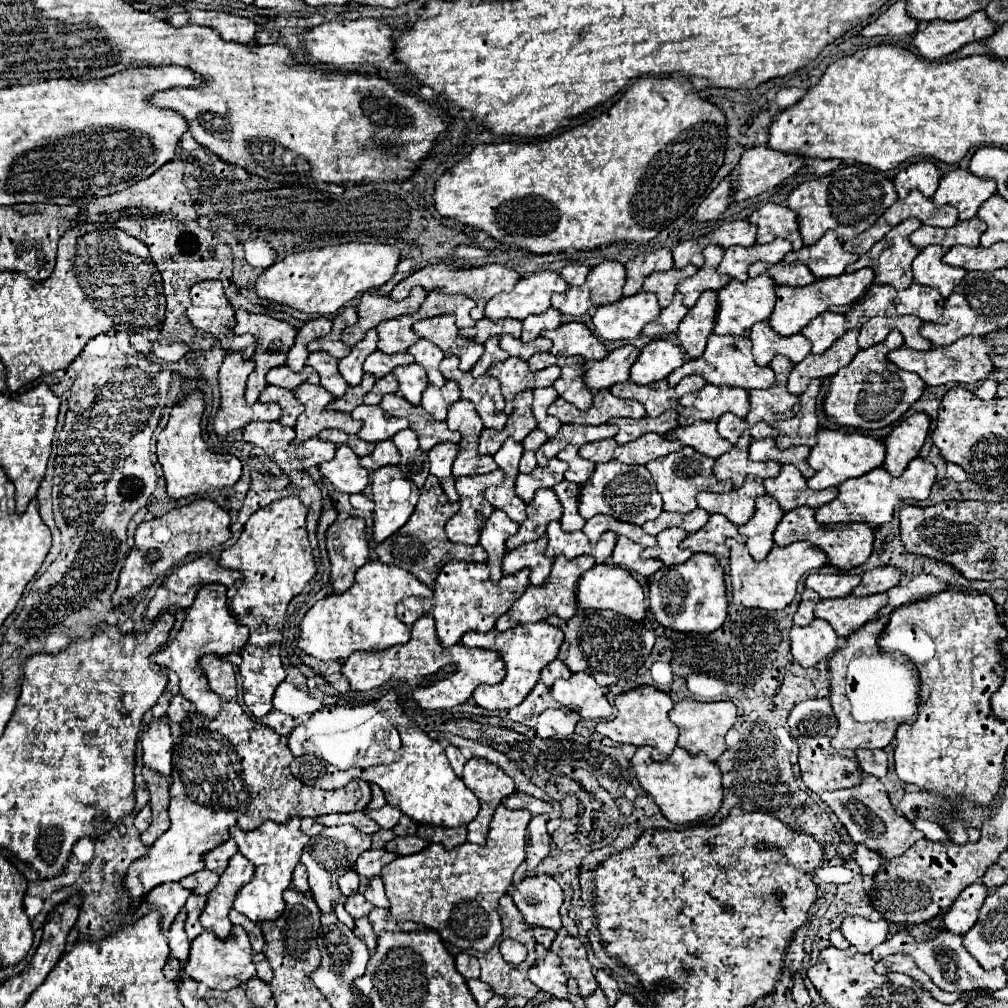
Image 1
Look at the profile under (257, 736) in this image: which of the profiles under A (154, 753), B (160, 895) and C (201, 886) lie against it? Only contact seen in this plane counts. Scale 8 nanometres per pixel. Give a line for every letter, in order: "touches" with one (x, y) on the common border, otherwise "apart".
A: touches (171, 760)
B: touches (160, 885)
C: touches (191, 874)

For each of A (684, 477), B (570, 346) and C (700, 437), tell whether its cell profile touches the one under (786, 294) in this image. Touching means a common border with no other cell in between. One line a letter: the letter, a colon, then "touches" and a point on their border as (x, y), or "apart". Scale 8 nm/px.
A: apart
B: apart
C: apart

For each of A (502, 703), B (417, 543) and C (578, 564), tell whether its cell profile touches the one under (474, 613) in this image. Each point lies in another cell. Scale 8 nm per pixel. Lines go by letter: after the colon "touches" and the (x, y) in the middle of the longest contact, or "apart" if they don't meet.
A: touches (475, 631)
B: touches (458, 560)
C: touches (511, 606)

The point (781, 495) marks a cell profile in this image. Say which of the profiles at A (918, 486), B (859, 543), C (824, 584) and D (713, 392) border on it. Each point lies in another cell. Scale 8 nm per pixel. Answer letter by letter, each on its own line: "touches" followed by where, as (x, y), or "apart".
A: touches (831, 500)
B: touches (801, 505)
C: apart
D: apart

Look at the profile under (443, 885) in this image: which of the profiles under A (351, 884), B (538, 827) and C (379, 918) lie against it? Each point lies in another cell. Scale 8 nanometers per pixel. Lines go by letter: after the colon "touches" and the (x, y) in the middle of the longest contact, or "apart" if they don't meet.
A: apart
B: touches (524, 838)
C: touches (392, 915)

